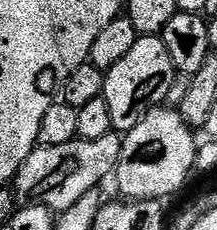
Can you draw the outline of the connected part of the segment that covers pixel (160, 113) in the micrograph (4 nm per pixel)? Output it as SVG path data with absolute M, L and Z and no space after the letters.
M171 105L154 107L131 131L122 136L123 148L119 164L115 166L113 183L119 186L124 200L166 200L166 195L175 195L187 183L191 171L196 170L196 132L181 118Z

